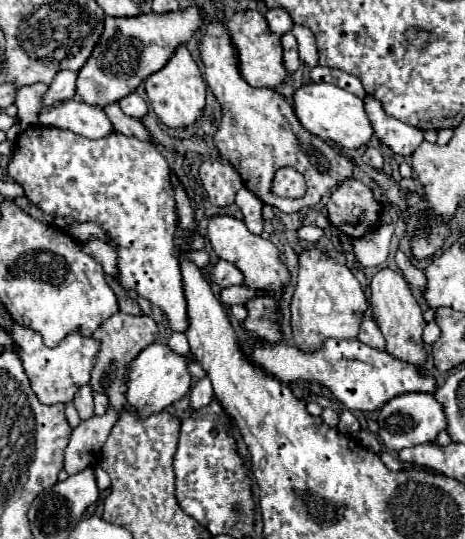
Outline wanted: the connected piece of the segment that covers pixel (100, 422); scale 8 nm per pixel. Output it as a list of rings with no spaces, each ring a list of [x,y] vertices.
[[[109,407],[103,417],[91,417],[87,421],[81,421],[73,429],[69,445],[65,449],[65,471],[69,475],[75,475],[79,469],[85,467],[95,467],[99,463],[101,447],[109,437],[115,419],[115,409]]]

